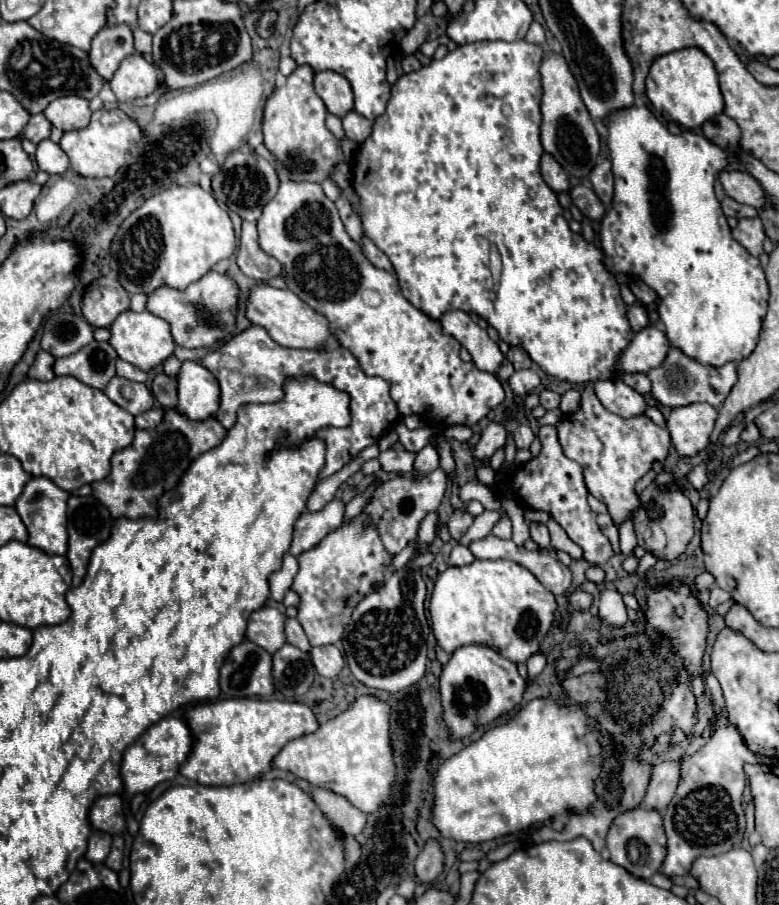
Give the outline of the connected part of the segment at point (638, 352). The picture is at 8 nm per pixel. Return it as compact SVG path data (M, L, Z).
M649 325L635 333L629 349L617 361L619 373L647 373L663 363L669 353L669 339L655 325Z

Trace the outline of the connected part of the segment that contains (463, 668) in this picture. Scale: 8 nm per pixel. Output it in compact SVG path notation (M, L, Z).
M465 645L457 649L451 659L443 665L439 677L443 721L449 737L465 739L475 733L475 729L489 725L499 715L513 711L513 707L521 703L523 691L525 679L517 673L517 665L501 657L495 649L479 645Z

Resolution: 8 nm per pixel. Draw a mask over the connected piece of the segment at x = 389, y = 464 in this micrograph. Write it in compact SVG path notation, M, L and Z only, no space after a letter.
M389 449L389 451L379 455L379 463L381 463L383 471L411 473L413 471L413 463L415 463L415 455L417 453L407 451L407 449Z

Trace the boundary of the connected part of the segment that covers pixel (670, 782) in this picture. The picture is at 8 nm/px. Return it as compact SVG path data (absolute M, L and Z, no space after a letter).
M663 761L653 767L653 777L647 789L647 795L643 797L641 805L645 809L665 809L669 801L673 799L677 785L681 781L681 765L683 761Z

